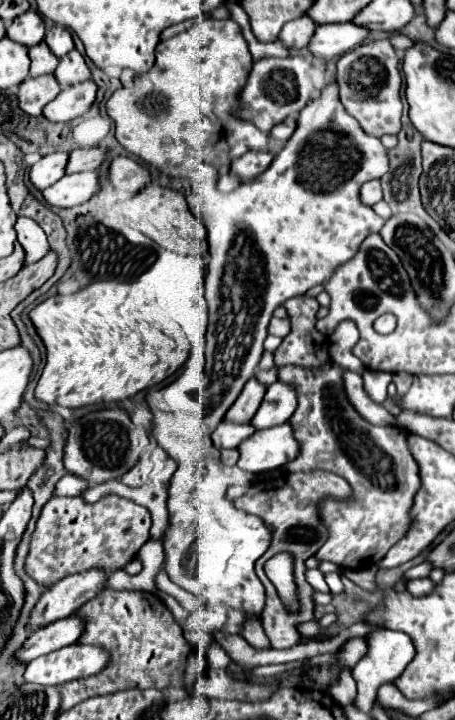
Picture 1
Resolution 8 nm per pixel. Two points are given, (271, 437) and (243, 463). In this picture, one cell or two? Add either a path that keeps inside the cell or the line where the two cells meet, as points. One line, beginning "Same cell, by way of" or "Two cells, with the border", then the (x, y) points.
Same cell, by way of (258, 453)

